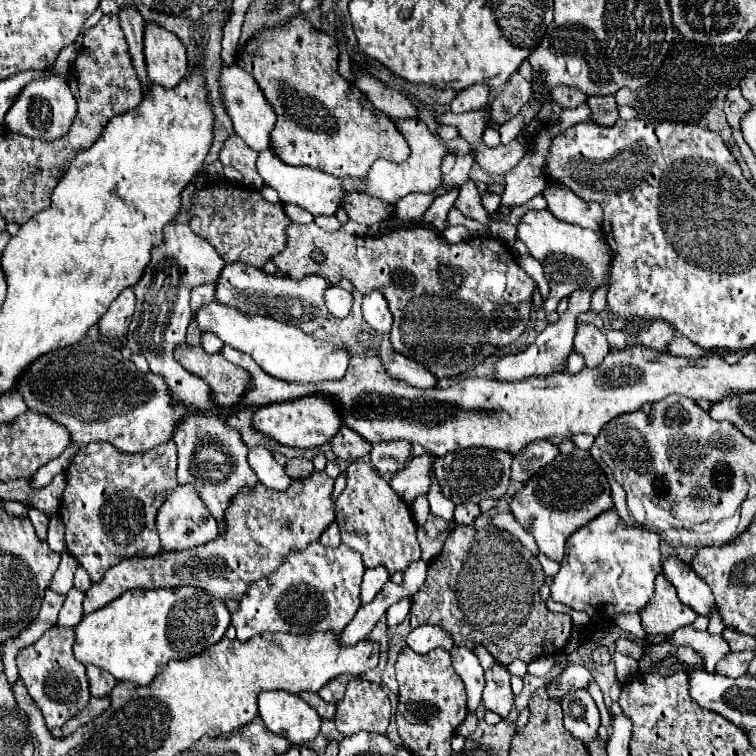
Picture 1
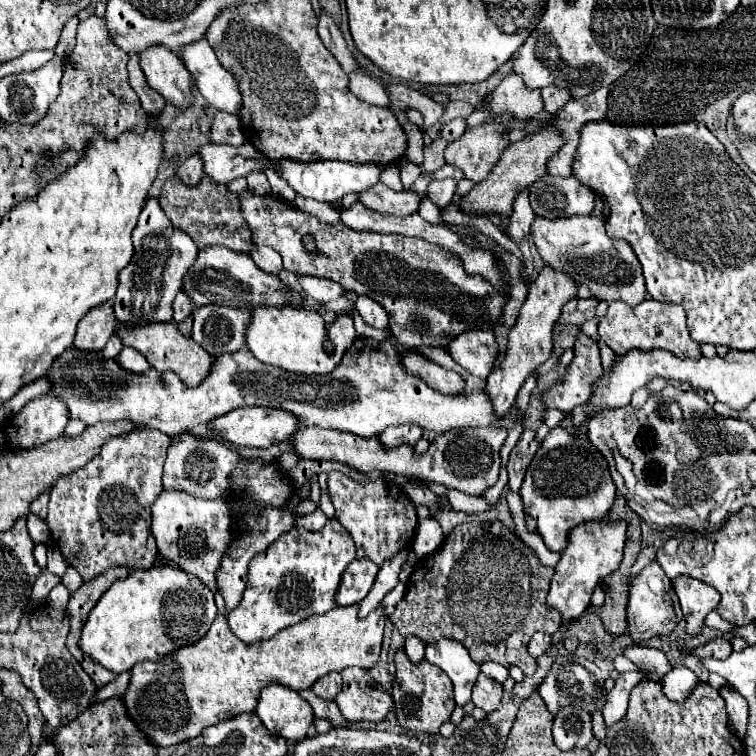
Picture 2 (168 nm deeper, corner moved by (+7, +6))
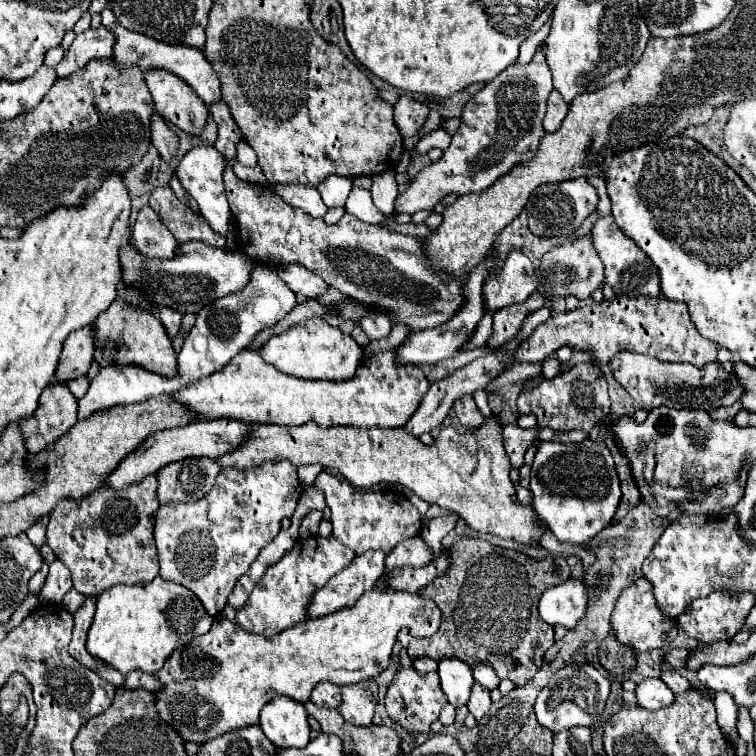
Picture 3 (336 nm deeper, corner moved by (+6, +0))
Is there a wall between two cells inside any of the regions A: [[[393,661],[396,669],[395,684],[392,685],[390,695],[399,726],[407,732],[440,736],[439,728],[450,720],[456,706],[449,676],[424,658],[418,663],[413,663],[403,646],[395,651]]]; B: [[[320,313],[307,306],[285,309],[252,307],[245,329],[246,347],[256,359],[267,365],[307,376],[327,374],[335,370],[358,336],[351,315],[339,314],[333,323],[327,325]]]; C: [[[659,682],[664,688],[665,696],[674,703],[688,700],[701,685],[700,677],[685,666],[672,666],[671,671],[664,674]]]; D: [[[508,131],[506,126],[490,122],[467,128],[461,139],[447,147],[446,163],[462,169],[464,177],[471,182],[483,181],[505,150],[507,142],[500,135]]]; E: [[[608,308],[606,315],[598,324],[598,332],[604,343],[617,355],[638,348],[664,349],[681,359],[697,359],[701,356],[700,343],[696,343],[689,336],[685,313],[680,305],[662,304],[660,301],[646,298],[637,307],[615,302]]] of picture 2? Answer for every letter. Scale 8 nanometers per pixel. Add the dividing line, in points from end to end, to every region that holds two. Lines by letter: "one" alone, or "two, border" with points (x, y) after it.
A: one
B: one
C: one
D: one
E: one

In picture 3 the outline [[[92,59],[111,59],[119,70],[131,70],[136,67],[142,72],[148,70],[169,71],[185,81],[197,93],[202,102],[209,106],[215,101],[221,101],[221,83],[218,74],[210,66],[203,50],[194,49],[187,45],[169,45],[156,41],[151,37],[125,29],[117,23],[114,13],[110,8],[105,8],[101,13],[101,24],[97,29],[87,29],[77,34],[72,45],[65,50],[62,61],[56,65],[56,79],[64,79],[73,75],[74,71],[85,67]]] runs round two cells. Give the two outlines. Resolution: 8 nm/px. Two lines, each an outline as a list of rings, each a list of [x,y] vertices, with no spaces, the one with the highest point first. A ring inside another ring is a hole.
[[[105,8],[101,13],[101,25],[106,27],[114,36],[114,48],[111,52],[111,62],[119,70],[131,70],[136,67],[142,72],[148,70],[169,71],[185,81],[197,93],[202,102],[209,106],[215,101],[221,101],[221,83],[218,74],[210,66],[203,50],[194,49],[187,45],[169,45],[156,41],[151,37],[125,29],[117,23],[114,13],[110,8]]]
[[[100,24],[97,29],[87,29],[77,34],[72,45],[65,50],[62,61],[56,65],[56,79],[73,75],[74,71],[85,67],[92,59],[111,59],[114,36]]]

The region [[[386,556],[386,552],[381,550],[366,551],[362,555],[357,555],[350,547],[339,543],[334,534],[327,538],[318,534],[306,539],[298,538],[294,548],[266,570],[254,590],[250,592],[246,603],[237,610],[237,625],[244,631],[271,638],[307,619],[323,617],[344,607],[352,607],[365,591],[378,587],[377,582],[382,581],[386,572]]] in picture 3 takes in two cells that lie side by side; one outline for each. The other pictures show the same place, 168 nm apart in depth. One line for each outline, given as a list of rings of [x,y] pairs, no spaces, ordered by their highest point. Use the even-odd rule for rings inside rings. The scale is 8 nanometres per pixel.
[[[318,534],[306,539],[298,538],[294,548],[266,570],[246,603],[237,610],[237,625],[244,631],[271,638],[288,627],[303,623],[307,620],[307,604],[314,591],[325,587],[334,575],[349,567],[356,556],[357,553],[339,543],[334,534],[327,538]]]
[[[381,550],[366,551],[366,553],[362,553],[362,555],[357,555],[349,567],[345,567],[345,570],[334,575],[334,578],[330,579],[330,582],[326,583],[325,587],[314,591],[310,603],[307,604],[307,619],[323,617],[323,615],[335,613],[335,611],[344,607],[352,607],[358,598],[365,594],[365,591],[371,591],[377,588],[377,582],[382,581],[386,572],[386,556],[386,552]]]

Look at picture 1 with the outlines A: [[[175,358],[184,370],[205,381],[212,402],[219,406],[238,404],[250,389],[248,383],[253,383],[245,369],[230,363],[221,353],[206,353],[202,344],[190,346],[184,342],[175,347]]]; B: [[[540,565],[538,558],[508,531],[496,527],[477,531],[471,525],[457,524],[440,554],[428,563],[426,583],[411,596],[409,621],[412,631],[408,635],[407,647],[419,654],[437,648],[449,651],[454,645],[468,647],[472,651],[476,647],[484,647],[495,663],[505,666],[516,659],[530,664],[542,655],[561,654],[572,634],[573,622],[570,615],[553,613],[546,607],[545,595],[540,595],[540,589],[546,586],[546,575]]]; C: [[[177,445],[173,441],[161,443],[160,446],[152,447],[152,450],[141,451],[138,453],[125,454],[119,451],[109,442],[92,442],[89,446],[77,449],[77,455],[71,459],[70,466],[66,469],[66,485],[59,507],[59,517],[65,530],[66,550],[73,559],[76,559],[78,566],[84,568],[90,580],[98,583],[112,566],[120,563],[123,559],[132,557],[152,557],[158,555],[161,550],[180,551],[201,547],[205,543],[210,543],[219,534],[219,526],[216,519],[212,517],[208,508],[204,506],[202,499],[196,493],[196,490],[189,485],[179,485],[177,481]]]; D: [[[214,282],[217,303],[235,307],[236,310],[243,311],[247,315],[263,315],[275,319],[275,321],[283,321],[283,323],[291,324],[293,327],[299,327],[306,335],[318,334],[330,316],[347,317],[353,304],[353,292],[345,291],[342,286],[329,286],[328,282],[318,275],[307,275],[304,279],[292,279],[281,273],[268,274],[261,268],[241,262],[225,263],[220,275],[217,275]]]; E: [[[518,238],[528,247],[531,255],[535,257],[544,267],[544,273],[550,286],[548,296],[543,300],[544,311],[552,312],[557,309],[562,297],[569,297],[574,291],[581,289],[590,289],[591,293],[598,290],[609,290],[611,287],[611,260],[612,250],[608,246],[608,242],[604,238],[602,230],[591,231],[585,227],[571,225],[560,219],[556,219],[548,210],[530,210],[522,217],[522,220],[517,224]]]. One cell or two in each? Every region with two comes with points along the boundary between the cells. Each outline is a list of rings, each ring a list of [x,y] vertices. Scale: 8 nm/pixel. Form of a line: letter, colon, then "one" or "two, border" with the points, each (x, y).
A: one
B: two, border (412, 629), (420, 624), (433, 624), (442, 629), (454, 644)
C: two, border (178, 485), (165, 497), (155, 514), (154, 525), (161, 549)
D: two, border (328, 285), (323, 294), (323, 301), (331, 315)
E: one

